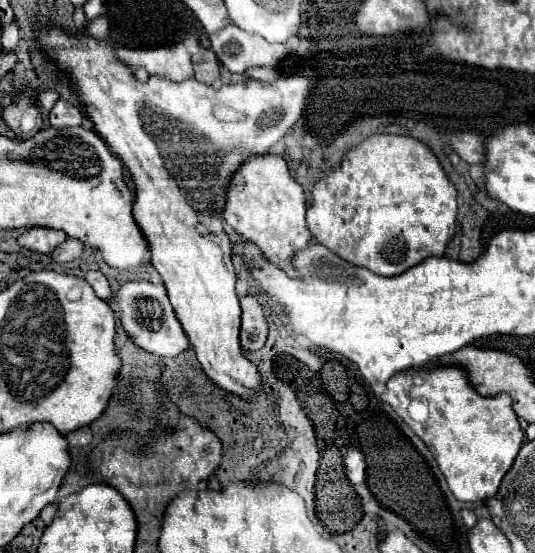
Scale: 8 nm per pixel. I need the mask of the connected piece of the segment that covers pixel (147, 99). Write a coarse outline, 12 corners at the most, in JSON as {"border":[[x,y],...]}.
{"border":[[34,25],[134,177],[134,217],[204,373],[244,401],[226,181],[314,77],[146,83]]}

